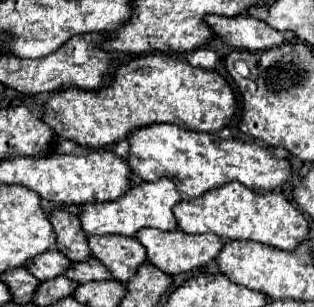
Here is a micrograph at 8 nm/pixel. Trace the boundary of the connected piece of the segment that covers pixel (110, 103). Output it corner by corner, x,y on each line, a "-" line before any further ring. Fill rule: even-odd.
154,51
151,55
145,55
135,61
129,61
127,65
121,65
119,71
113,75
113,81
103,85
101,89
85,91
79,87
69,87
53,93
51,99
45,103
43,117
45,117
45,123
51,123
57,137
71,139
83,147
99,149
127,139
129,133
137,131
137,127
141,129
153,123
175,123
185,129
217,133
233,121
237,111
239,111
239,99
221,73
191,67
183,58

